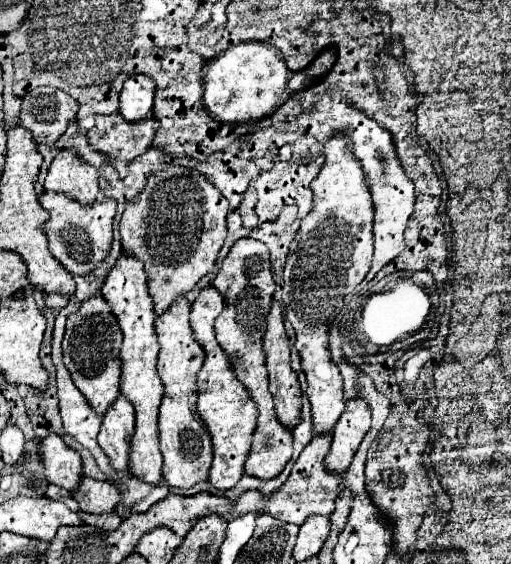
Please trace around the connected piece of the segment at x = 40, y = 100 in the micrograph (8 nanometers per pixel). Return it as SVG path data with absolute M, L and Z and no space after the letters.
M55 87L33 89L23 97L19 123L29 129L35 143L53 145L75 119L79 103Z

